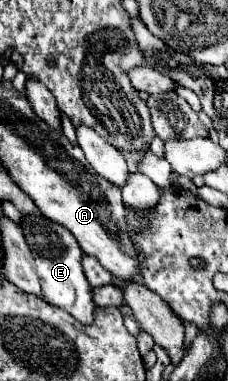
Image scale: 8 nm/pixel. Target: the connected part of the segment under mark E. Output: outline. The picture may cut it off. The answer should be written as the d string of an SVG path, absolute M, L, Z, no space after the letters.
M24 217L22 227L26 241L30 243L30 249L34 251L44 301L68 311L82 325L90 325L94 321L94 309L96 309L96 303L92 299L94 287L88 283L82 271L82 249L74 239L74 235L54 221L48 223L46 217Z

